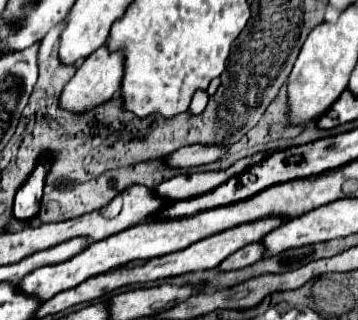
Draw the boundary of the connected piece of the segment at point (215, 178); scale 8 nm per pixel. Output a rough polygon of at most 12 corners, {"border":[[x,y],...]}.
{"border":[[240,159],[226,171],[180,173],[154,187],[170,203],[204,195],[266,159]]}

